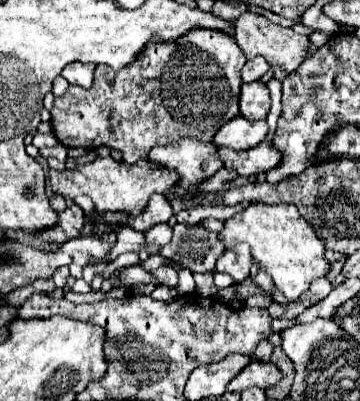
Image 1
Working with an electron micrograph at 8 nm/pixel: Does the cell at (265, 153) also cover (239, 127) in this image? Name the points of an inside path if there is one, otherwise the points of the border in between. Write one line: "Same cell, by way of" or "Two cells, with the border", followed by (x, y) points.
Two cells, with the border (219, 147), (228, 147), (229, 149), (239, 151), (251, 150), (252, 148), (259, 146), (260, 142), (263, 142), (266, 139)

